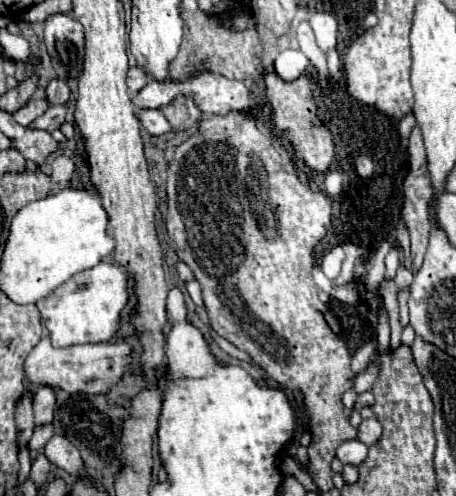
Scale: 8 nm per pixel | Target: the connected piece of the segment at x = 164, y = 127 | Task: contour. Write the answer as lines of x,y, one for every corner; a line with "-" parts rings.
144,108
144,110
136,112
136,118
140,122
140,128
144,128
152,136
164,136
164,134
168,134
172,130
168,120
158,110
146,110

